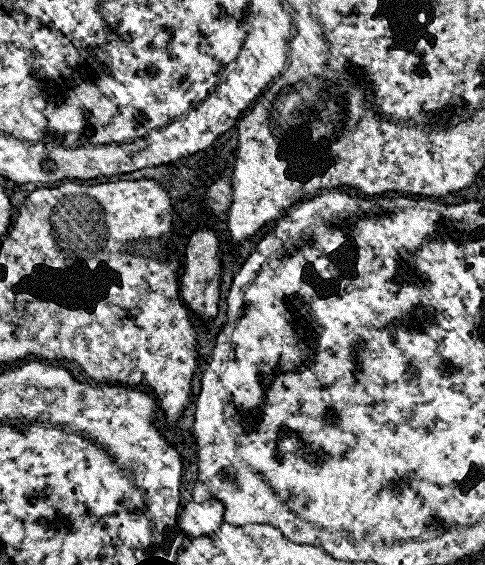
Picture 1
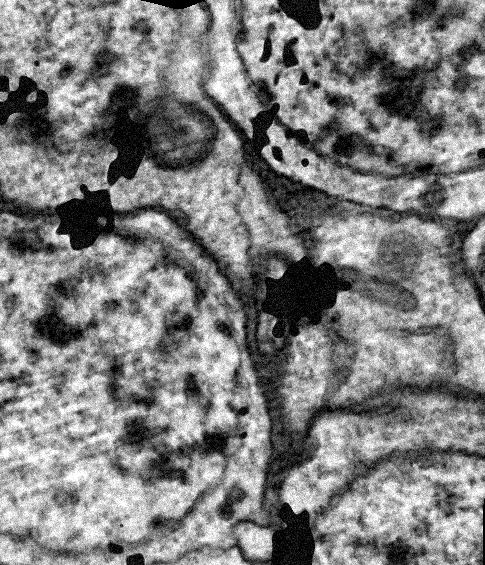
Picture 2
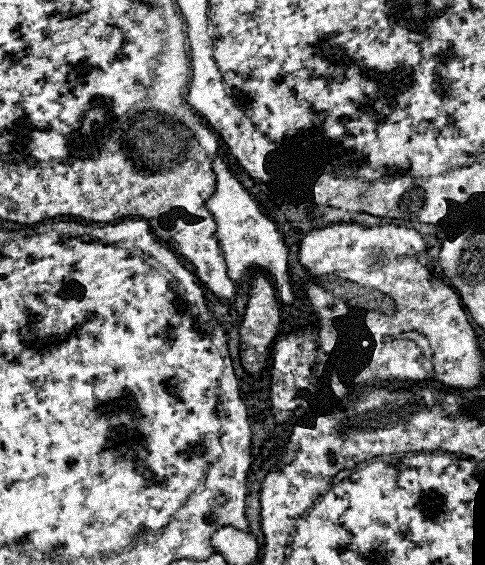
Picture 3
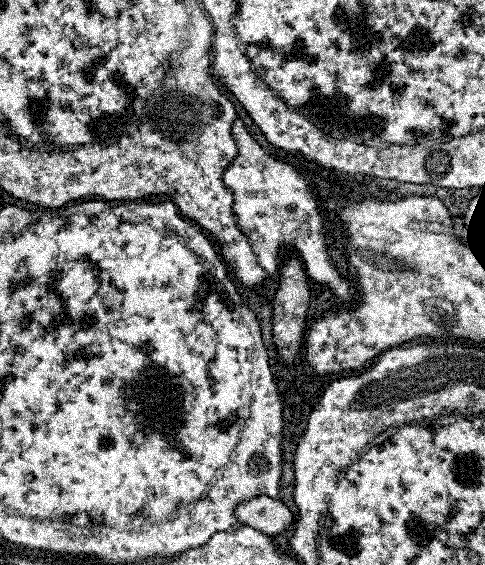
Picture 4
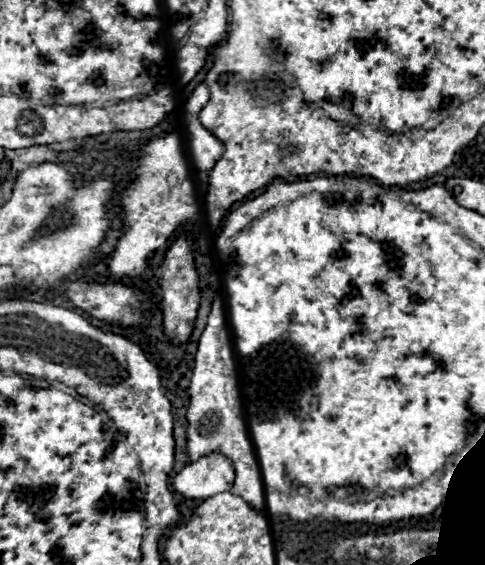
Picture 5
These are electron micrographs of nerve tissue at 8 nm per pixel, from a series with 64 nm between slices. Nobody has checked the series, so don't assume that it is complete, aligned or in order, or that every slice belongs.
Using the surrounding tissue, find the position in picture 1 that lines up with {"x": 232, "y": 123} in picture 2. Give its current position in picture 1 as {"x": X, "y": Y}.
{"x": 252, "y": 102}

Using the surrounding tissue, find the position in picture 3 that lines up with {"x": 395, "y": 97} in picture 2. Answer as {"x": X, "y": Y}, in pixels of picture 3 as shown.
{"x": 372, "y": 101}

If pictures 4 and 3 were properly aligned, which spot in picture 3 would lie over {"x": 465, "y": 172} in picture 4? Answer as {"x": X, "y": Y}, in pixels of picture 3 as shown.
{"x": 440, "y": 209}

